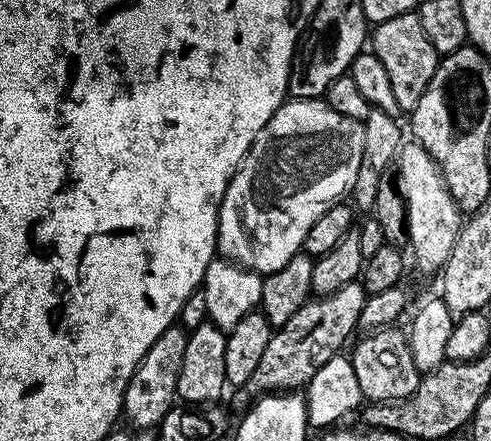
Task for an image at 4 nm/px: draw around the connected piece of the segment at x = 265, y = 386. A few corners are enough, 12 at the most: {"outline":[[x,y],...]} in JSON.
{"outline":[[361,281],[274,330],[244,394],[293,393],[354,338]]}

